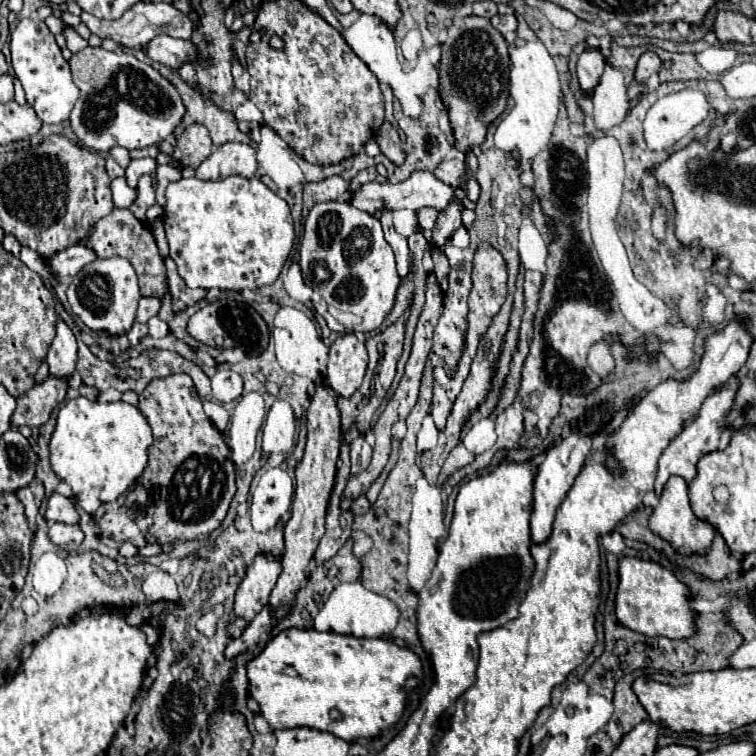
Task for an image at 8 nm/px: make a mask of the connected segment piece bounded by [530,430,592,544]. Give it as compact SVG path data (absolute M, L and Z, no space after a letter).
M576 430L570 432L570 436L562 438L562 442L554 448L550 448L546 452L546 460L542 462L542 466L536 472L534 478L534 502L532 502L532 516L530 516L530 538L534 544L546 542L552 534L552 518L556 516L556 510L560 506L560 502L564 500L564 494L568 494L568 490L572 488L572 482L576 480L576 474L580 474L584 460L590 452L590 436L584 434L580 436Z

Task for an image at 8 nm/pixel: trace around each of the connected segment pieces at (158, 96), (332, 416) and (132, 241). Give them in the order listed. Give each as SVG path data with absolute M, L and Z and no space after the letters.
M86 46L70 58L70 68L80 88L70 124L86 148L108 152L112 146L124 146L128 150L156 146L174 132L184 116L184 106L176 88L150 64L140 62L132 54L108 52L102 46Z
M328 384L316 386L314 396L310 398L310 408L306 416L308 426L308 442L302 460L296 466L296 488L292 498L292 516L284 528L284 554L280 556L282 562L282 574L278 576L278 582L270 594L272 606L280 606L276 610L276 618L284 618L294 604L294 596L306 582L306 566L308 560L314 556L314 550L324 536L324 520L328 510L328 498L334 486L336 476L336 460L338 460L338 448L340 448L340 412L336 408L336 394Z
M114 208L108 216L104 216L100 222L96 222L90 238L82 244L88 248L94 248L100 258L112 258L112 256L126 258L138 274L140 292L144 296L156 296L156 298L164 296L164 292L166 292L164 258L160 256L160 250L156 246L150 226L144 226L144 222L136 220L128 208Z

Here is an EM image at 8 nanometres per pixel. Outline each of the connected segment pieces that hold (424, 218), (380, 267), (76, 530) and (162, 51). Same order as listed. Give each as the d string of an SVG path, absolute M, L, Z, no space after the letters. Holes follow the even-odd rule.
M422 208L422 210L418 212L418 224L420 224L420 228L422 228L426 234L434 228L436 216L438 216L438 212L432 210L432 208Z
M346 202L314 204L314 208L310 210L304 222L304 236L300 246L300 268L302 268L304 282L318 294L318 298L314 298L316 312L328 322L328 328L338 334L376 330L384 322L386 314L392 310L394 298L400 286L400 278L394 264L394 252L384 240L380 220ZM338 314L352 314L356 316L356 322L344 324L338 320Z
M60 522L50 526L48 536L62 550L76 550L82 544L82 538L84 538L80 526L70 526L70 524L60 524Z
M160 34L160 36L156 36L156 38L152 38L148 42L144 52L146 52L146 56L150 60L160 62L160 64L164 64L168 68L176 68L184 60L188 60L192 54L196 54L196 48L188 40L176 40L172 36Z

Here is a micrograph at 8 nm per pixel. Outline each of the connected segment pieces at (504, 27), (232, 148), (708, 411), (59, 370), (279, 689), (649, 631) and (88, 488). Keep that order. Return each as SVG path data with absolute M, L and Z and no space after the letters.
M498 14L498 16L492 18L492 24L494 24L496 30L500 30L502 34L506 34L506 32L518 28L518 20L516 20L514 14L512 14L512 16L502 16L502 14Z
M226 142L218 146L198 168L196 178L200 180L220 180L232 174L252 178L256 174L256 150L250 144Z
M732 378L724 390L710 394L710 396L704 400L702 408L700 408L698 418L696 418L694 422L690 422L690 424L668 444L668 448L662 452L662 456L660 456L660 460L658 460L658 476L656 476L656 482L654 482L654 492L656 492L658 498L660 498L662 488L666 486L666 482L668 482L670 476L680 476L680 478L686 480L686 484L690 484L690 482L696 478L696 474L698 474L698 466L696 466L698 460L700 460L702 456L718 450L720 436L722 436L722 428L720 428L720 426L722 426L726 414L728 414L730 408L732 408L732 400L734 400L734 394L736 394L736 386L738 386L738 380Z
M64 320L56 324L56 336L48 350L48 366L52 376L68 378L76 368L76 338Z
M290 628L280 632L278 636L274 636L266 648L260 652L260 656L256 656L254 660L248 662L248 692L250 696L260 704L260 714L262 718L270 724L272 730L288 730L288 728L316 728L322 732L330 732L346 742L354 742L358 738L372 738L376 736L380 730L390 728L392 724L396 724L404 712L406 706L406 694L408 690L412 690L414 686L418 686L418 682L422 680L422 664L418 660L418 656L414 652L410 652L408 648L400 648L394 642L386 640L386 638L354 638L354 636L342 636L342 634L334 634L334 632L316 632L316 630L300 630L300 628Z
M622 558L618 566L618 592L616 592L616 618L622 626L644 636L688 638L694 634L694 612L688 608L688 588L676 576L654 562L640 558Z
M78 396L68 400L56 418L56 428L50 438L50 466L60 480L64 480L76 498L84 500L90 494L96 494L100 502L114 502L120 494L128 490L128 486L142 474L148 464L148 448L152 444L152 430L146 418L140 414L136 406L126 402L98 402Z

